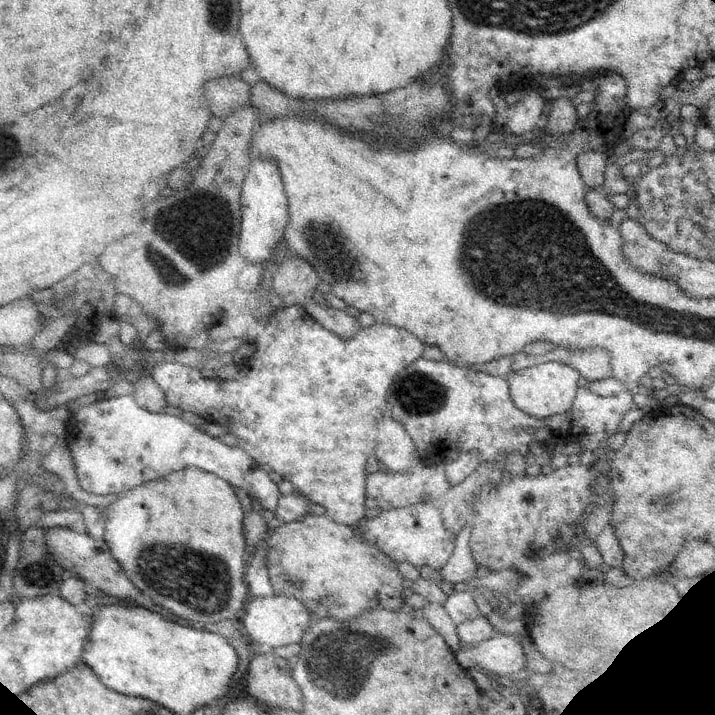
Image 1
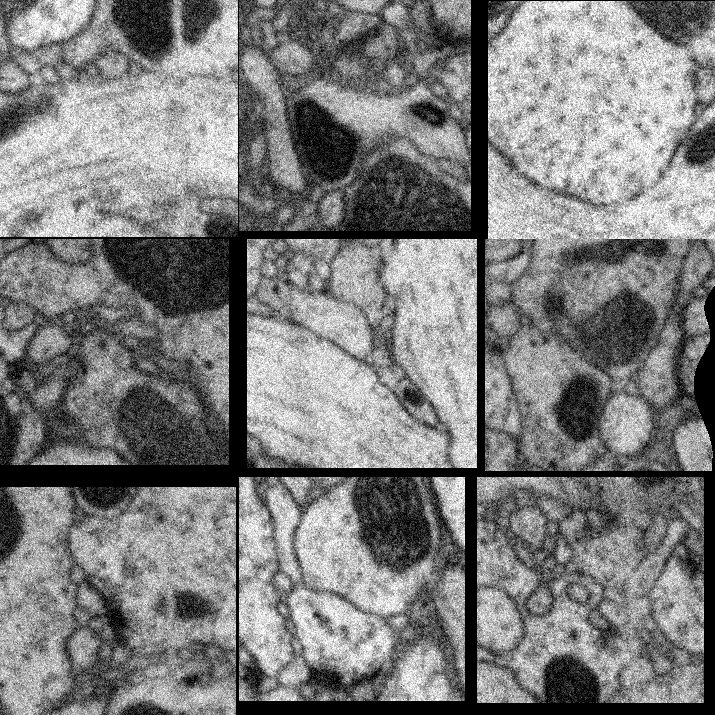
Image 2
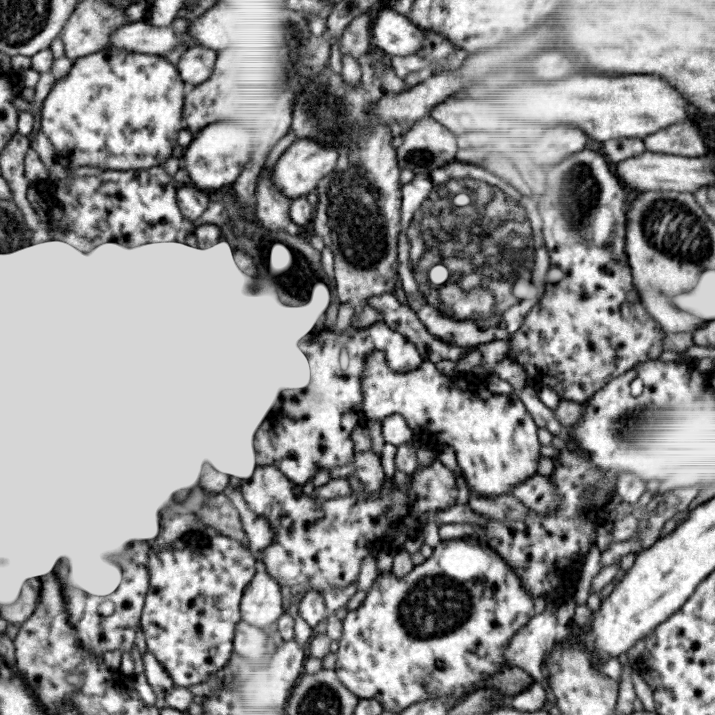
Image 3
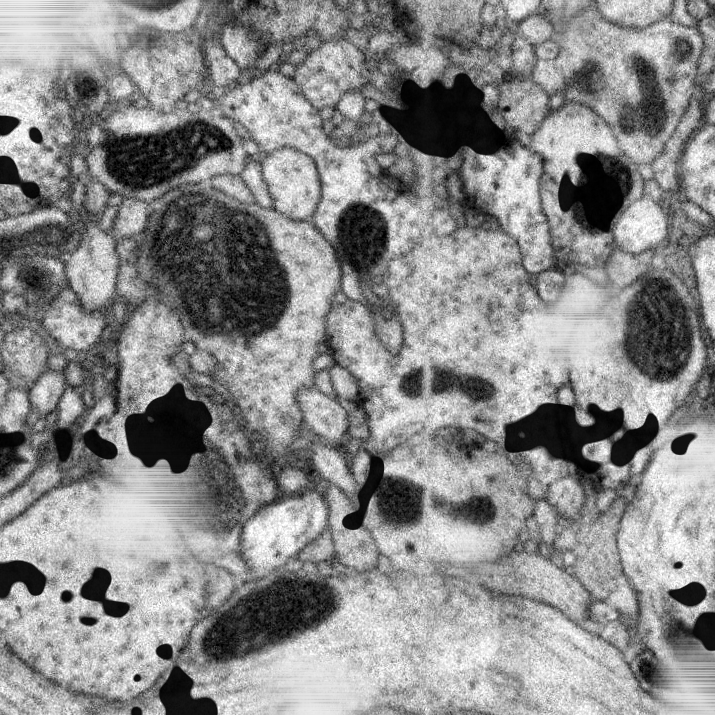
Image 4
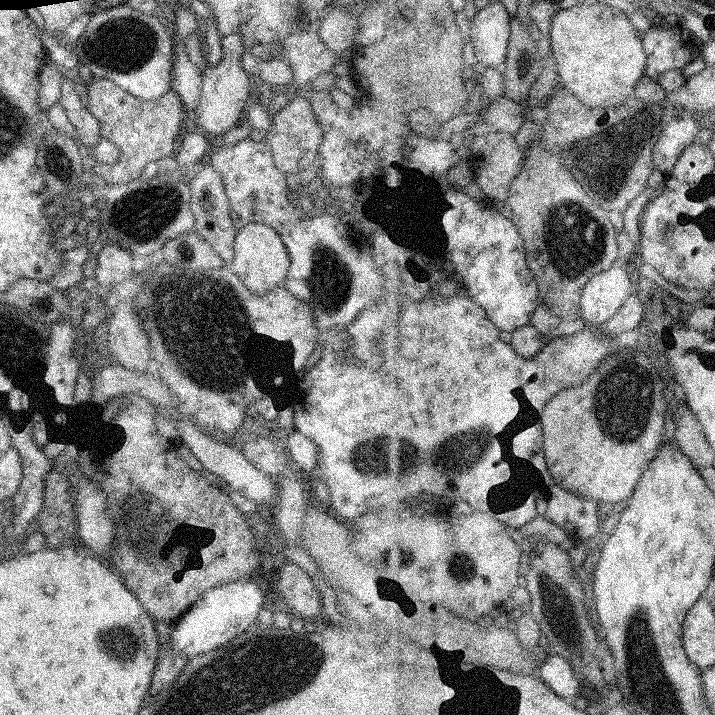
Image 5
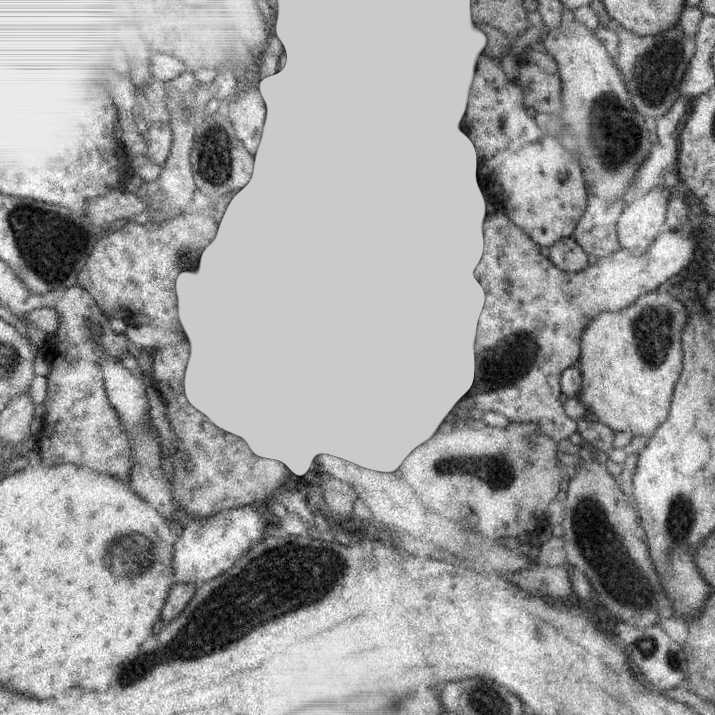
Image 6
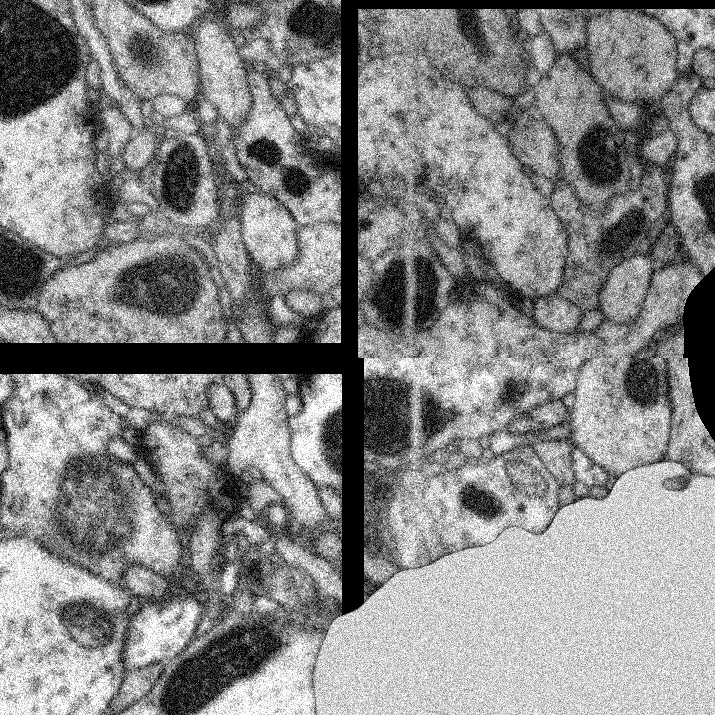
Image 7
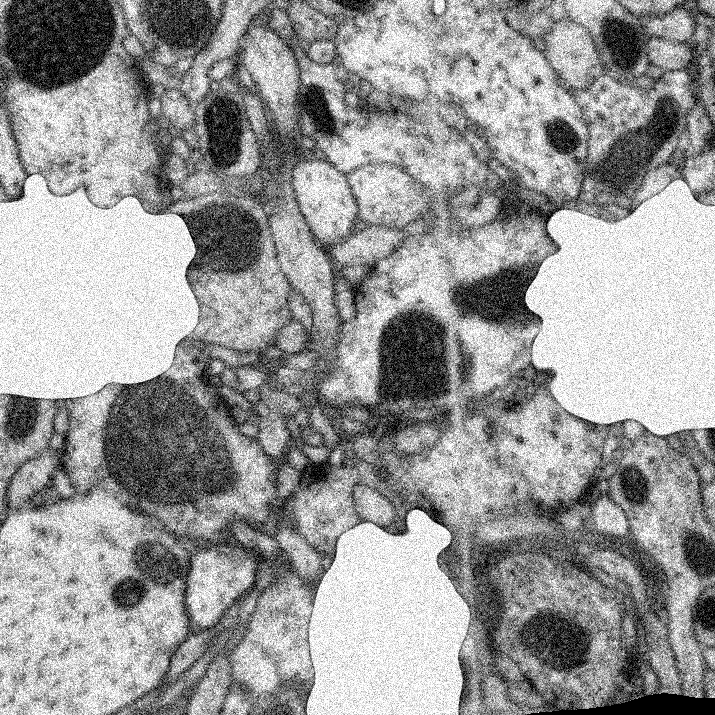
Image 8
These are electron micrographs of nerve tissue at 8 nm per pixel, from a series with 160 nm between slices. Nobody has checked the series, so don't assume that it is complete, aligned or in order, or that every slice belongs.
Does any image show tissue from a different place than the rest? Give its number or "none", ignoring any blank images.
3

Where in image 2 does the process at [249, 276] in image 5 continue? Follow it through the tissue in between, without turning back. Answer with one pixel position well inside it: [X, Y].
[490, 617]

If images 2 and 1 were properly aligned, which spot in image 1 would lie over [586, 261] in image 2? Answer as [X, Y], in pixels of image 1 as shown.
[410, 702]

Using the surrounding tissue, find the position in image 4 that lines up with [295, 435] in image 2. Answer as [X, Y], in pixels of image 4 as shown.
[530, 709]

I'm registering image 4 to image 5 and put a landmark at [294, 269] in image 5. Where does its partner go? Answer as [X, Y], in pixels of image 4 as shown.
[328, 206]

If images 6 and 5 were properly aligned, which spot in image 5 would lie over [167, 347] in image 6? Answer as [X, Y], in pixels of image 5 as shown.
[136, 440]

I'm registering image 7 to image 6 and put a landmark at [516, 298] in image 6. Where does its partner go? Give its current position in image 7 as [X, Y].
[499, 353]

